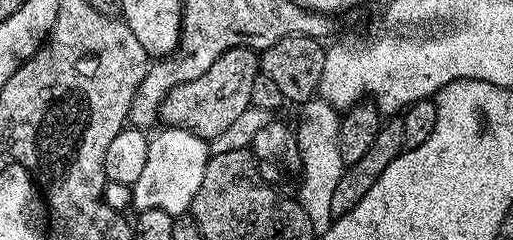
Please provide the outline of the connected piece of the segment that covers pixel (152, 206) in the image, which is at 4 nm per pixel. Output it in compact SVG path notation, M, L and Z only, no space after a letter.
M163 127L158 137L153 137L148 146L148 158L144 161L144 170L140 178L132 186L132 204L138 212L146 210L164 210L169 216L178 218L189 213L192 198L196 198L196 190L200 190L200 182L204 182L206 163L210 161L210 150L207 141L192 134L188 130Z

